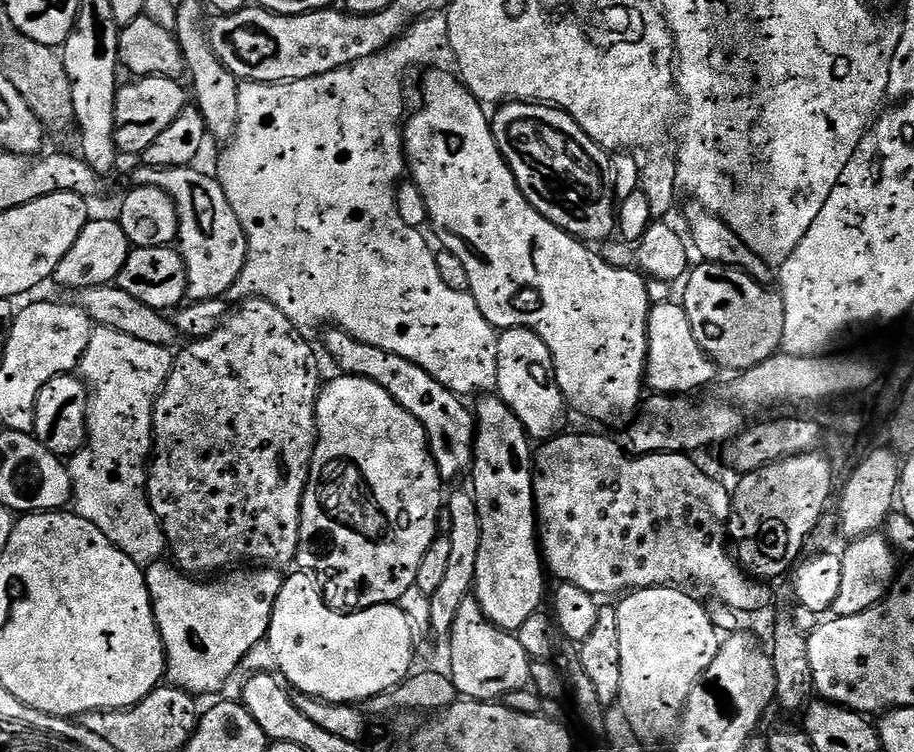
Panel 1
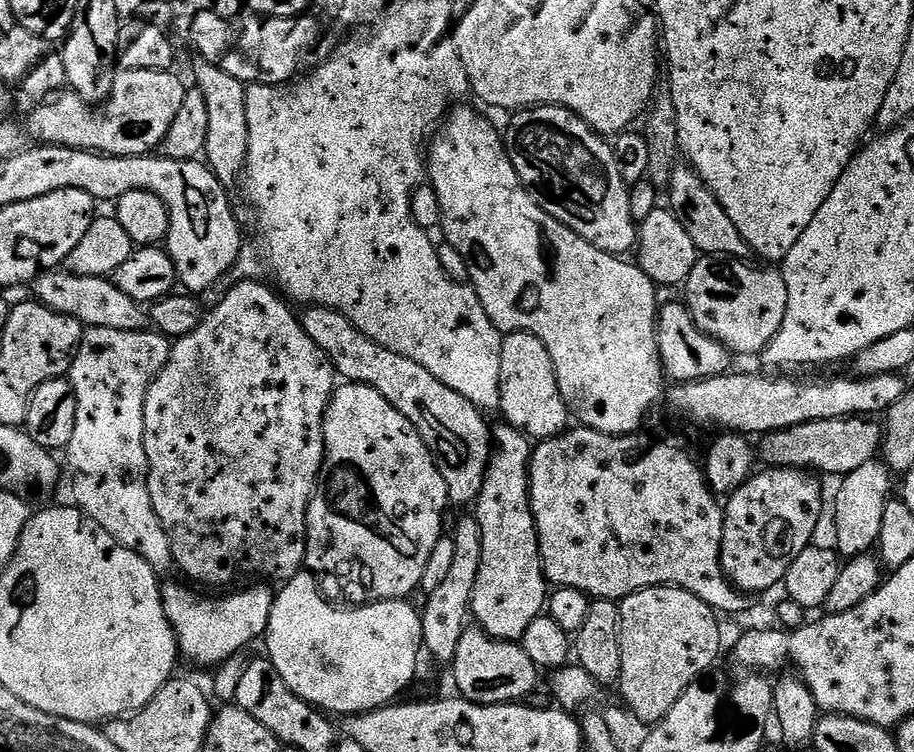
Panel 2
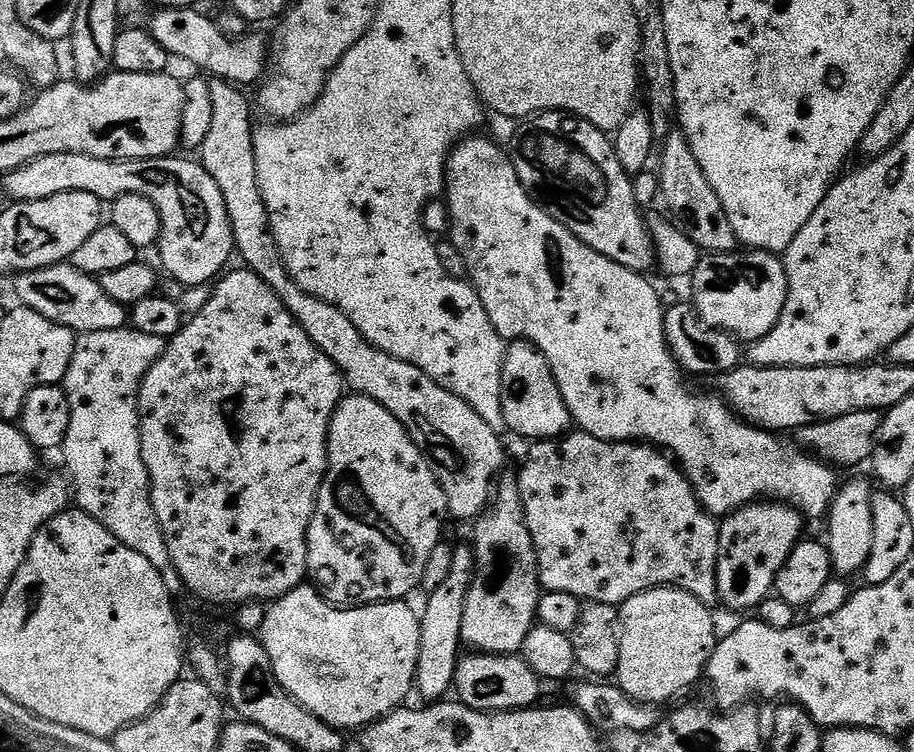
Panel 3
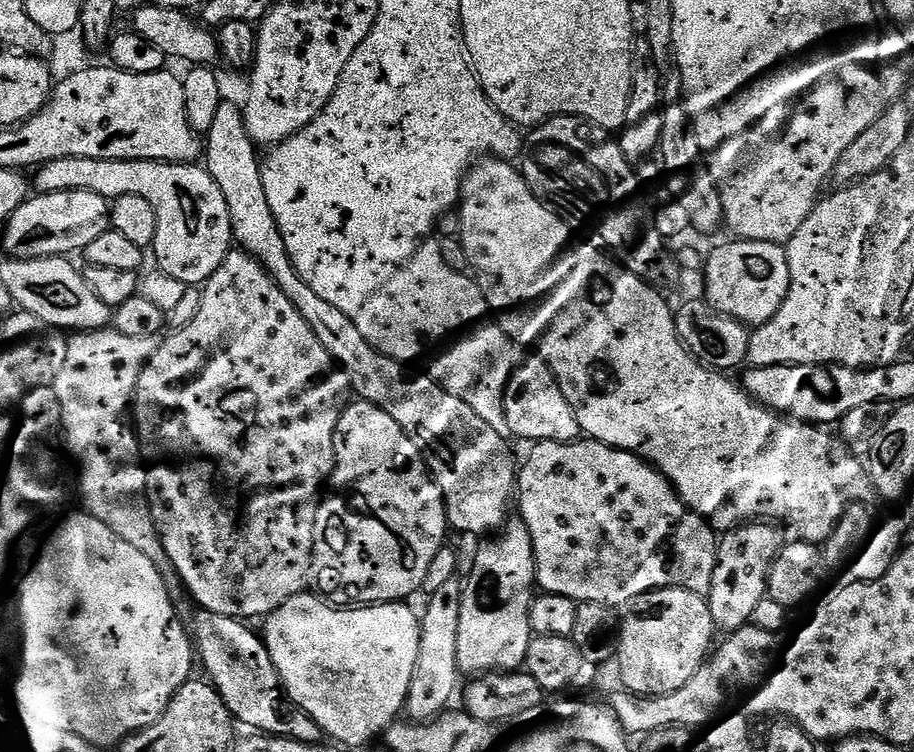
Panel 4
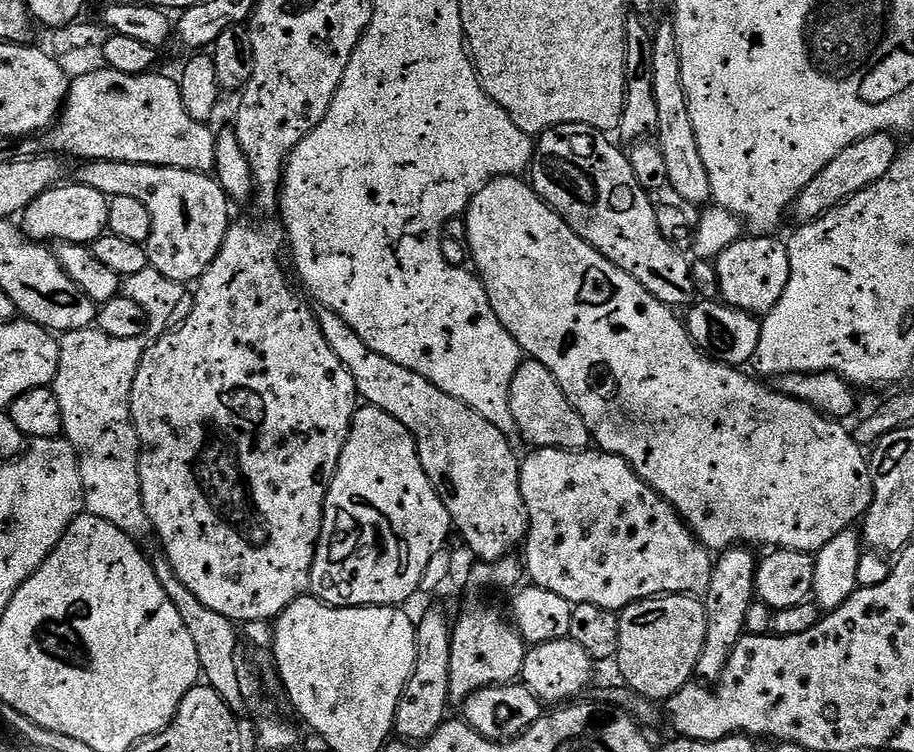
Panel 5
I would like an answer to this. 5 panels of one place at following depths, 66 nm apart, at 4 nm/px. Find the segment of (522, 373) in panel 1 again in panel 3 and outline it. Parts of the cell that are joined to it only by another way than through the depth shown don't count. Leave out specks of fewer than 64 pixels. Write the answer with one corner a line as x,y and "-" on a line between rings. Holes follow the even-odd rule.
513,340
505,347
502,366
502,410
504,420
508,423
508,432
512,434
517,432
518,435
525,436
528,442
555,440
563,437
573,427
572,415
558,390
558,382
546,358
526,340

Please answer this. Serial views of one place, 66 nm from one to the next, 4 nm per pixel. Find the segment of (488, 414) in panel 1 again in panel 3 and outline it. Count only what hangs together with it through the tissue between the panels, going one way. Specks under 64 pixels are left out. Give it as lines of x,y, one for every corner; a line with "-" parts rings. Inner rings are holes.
515,475
507,476
495,485
491,504
474,524
476,575
462,614
461,641
472,647
469,649
489,656
510,656
523,649
526,634
537,623
542,595
536,547
526,522
520,486

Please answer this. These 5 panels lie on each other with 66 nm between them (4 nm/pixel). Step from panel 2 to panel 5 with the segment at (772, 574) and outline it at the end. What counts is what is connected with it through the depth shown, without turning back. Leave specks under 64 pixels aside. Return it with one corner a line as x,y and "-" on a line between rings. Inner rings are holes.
737,546
719,553
712,565
710,586
702,603
708,613
706,622
706,646
702,650
702,658
698,658
696,676
704,682
719,681
722,670
726,670
726,662
730,662
730,654
734,646
745,635
747,611
756,594
756,565
758,556
751,547

